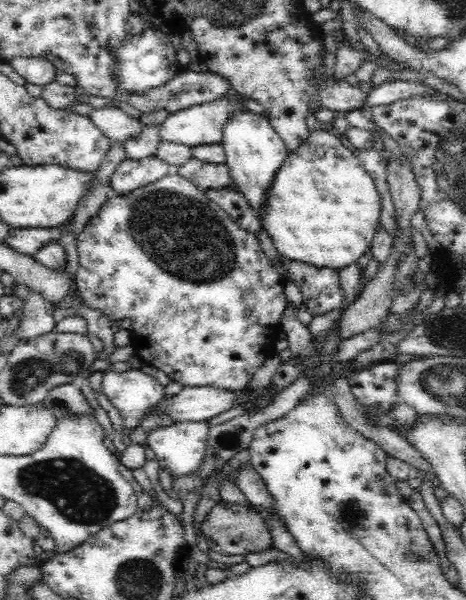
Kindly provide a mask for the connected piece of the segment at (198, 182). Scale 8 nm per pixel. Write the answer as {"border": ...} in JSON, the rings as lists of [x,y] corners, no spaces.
{"border":[[[189,158],[176,171],[179,176],[188,179],[200,190],[224,189],[232,183],[231,172],[226,163],[214,164],[197,158]]]}

